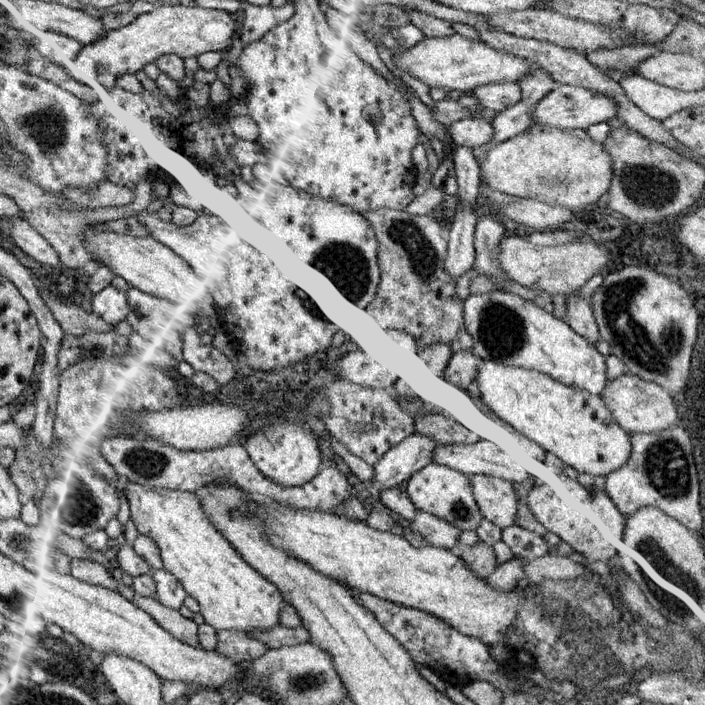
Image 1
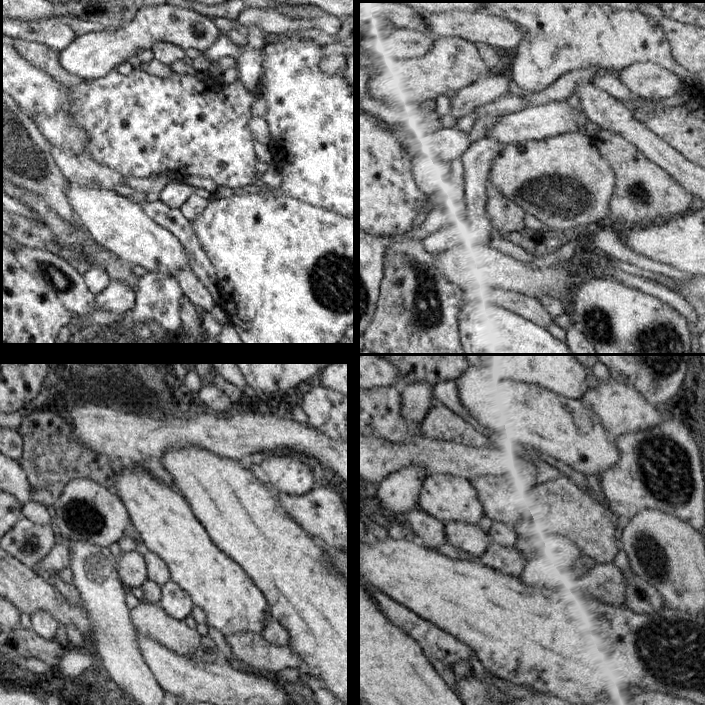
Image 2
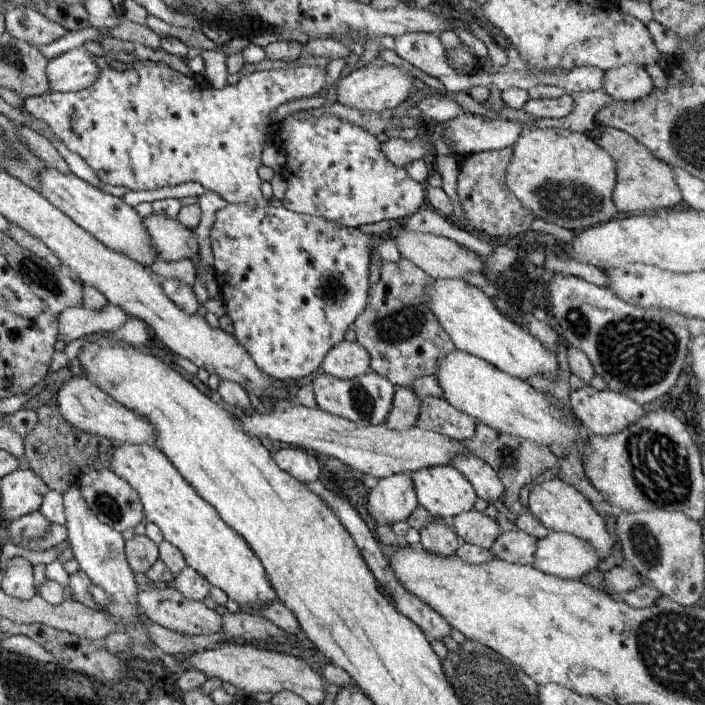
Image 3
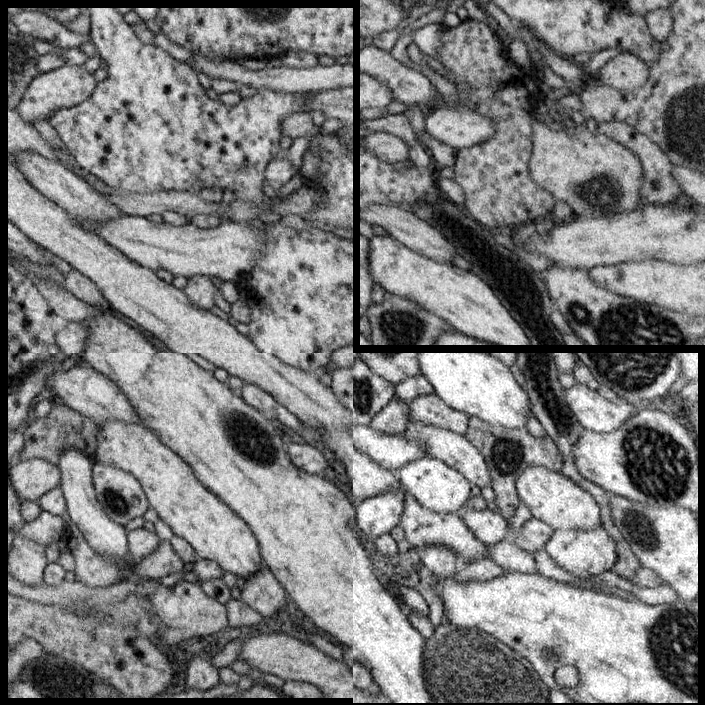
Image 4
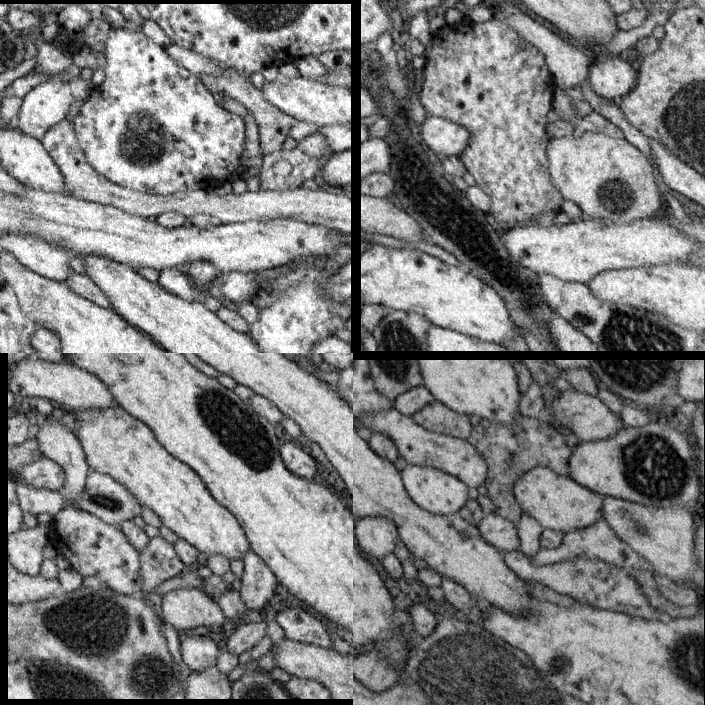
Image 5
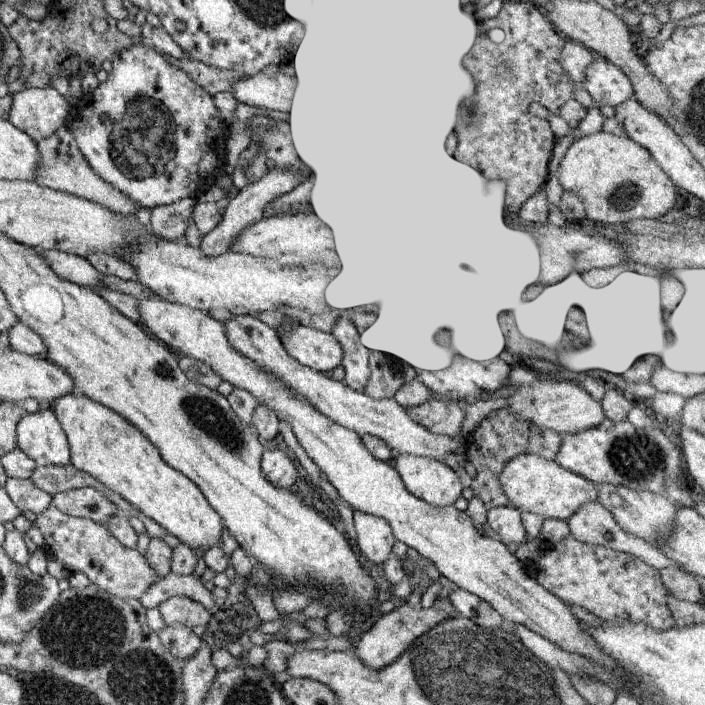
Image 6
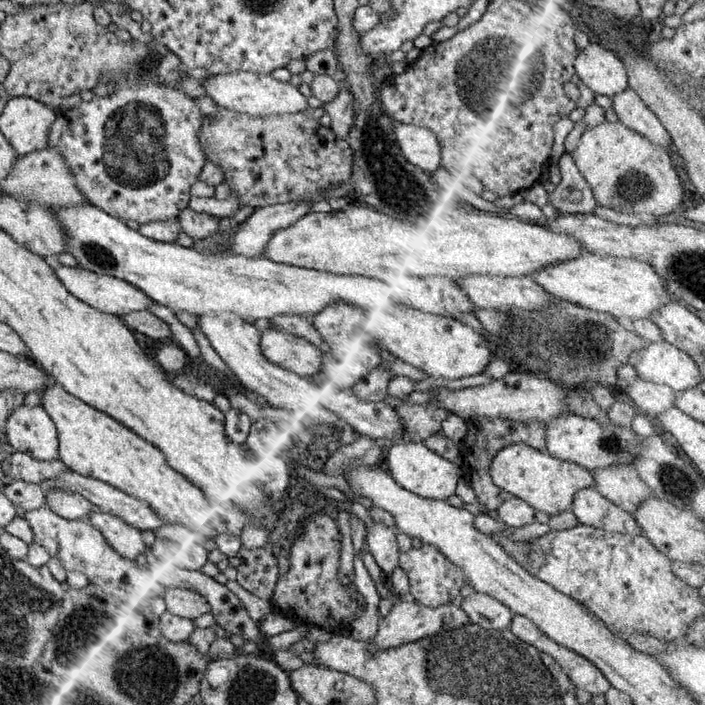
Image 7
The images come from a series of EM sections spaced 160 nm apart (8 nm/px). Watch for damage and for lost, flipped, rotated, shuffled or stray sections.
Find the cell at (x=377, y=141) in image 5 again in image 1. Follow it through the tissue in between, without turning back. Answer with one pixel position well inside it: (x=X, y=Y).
(x=476, y=132)

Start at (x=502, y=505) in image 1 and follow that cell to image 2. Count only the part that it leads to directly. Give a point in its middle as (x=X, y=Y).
(x=503, y=504)

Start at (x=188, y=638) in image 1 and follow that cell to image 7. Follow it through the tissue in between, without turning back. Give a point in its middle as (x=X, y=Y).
(x=185, y=604)

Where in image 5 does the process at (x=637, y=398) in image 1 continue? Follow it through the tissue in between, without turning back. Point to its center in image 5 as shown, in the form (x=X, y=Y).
(x=588, y=418)

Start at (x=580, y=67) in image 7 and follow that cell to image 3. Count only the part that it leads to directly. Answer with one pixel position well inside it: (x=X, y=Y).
(x=630, y=83)

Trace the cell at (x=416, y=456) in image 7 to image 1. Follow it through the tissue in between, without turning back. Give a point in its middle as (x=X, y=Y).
(x=445, y=493)

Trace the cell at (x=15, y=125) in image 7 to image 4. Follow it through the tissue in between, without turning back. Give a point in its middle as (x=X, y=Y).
(x=65, y=88)

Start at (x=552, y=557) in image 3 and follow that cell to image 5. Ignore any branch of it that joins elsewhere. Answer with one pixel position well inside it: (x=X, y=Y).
(x=600, y=542)

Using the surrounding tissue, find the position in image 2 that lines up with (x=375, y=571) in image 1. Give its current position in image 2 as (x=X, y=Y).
(x=387, y=577)

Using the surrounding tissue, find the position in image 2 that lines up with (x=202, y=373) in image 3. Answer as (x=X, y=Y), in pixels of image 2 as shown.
(x=198, y=388)

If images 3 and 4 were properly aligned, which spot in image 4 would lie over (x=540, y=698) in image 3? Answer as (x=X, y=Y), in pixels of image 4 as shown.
(x=533, y=696)

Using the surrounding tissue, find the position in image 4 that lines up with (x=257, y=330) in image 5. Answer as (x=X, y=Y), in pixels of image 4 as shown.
(x=266, y=334)

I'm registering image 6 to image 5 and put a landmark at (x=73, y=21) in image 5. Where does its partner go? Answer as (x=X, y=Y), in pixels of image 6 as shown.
(x=75, y=18)

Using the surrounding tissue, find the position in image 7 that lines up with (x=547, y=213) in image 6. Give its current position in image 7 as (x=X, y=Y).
(x=551, y=208)

